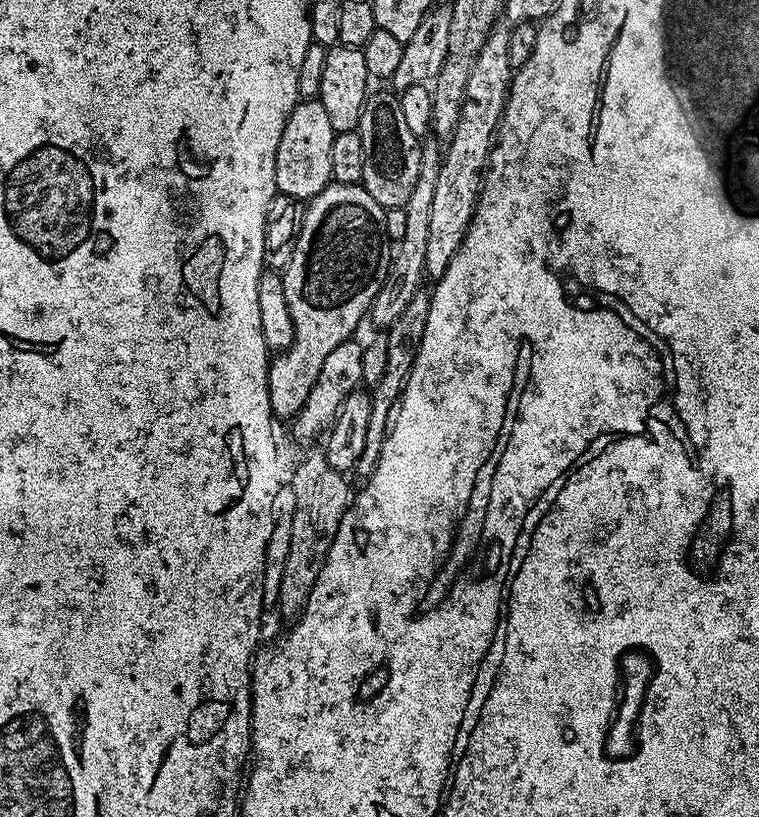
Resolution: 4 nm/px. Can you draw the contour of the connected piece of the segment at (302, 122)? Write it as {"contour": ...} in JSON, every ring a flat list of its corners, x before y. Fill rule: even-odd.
{"contour":[[319,98,314,100,301,99,292,107,291,114,286,118,286,126,282,130,282,138,278,138,278,152,274,158,274,178,279,195,293,196,298,202,307,202,319,194,328,184,333,183,330,170,330,150,334,147,336,131,330,126,330,118]]}

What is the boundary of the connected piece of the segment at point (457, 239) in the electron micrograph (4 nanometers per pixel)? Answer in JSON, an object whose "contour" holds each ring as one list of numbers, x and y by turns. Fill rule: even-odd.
{"contour":[[497,26,489,32,474,62,474,70,470,70,460,117,451,136,447,137,446,147,442,152,438,183,432,199,424,267,425,277,432,282,440,280,442,274,446,274,446,266,450,266,454,254,458,254,458,246,462,246,466,238,476,204,480,200,480,187,484,185,484,173,496,138,496,129,500,127,500,119,508,101,514,70,510,66,509,29,503,27]]}

